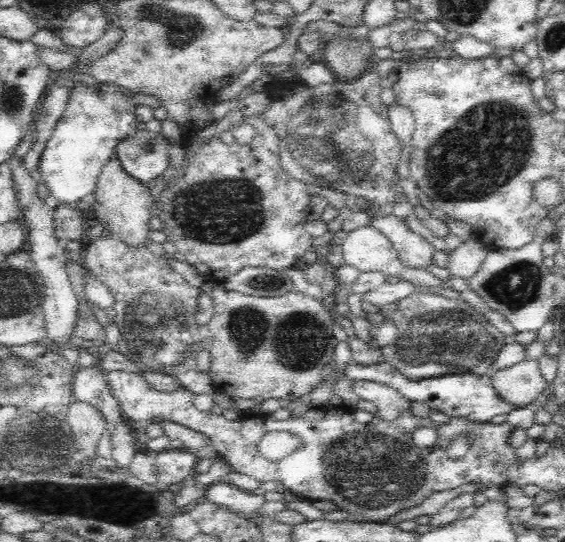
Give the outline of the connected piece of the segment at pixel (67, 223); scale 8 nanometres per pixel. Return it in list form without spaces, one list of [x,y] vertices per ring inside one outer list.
[[[59,201],[57,206],[53,206],[51,216],[52,233],[57,239],[64,243],[68,240],[81,242],[82,238],[84,239],[83,244],[86,244],[88,238],[83,231],[83,221],[78,208],[73,209],[71,205]]]

